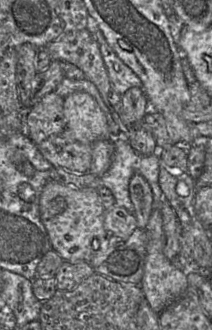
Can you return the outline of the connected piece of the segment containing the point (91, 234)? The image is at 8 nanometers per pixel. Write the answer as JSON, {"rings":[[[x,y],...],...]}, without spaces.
{"rings":[[[50,180],[44,186],[40,197],[40,218],[48,233],[51,247],[67,262],[91,261],[93,245],[95,251],[95,245],[104,242],[108,237],[108,232],[104,228],[105,211],[95,188],[77,188]]]}

